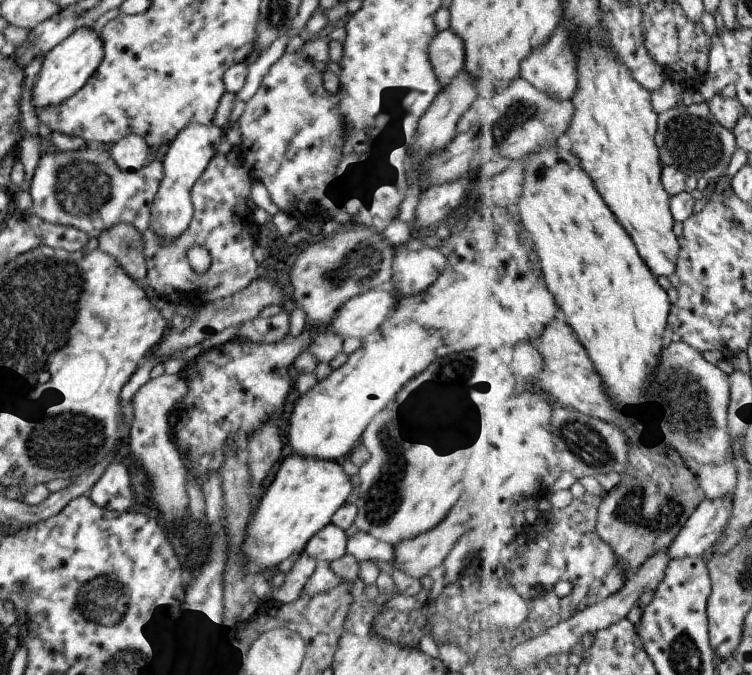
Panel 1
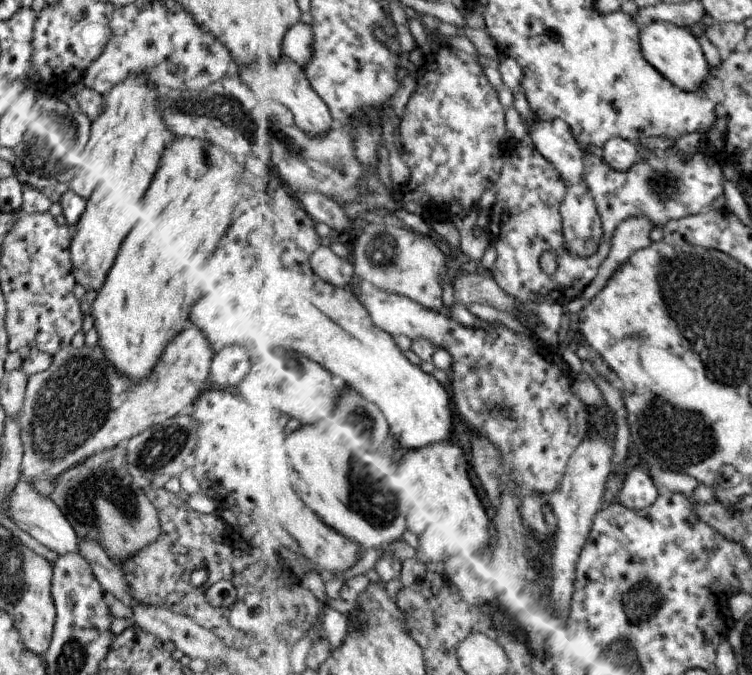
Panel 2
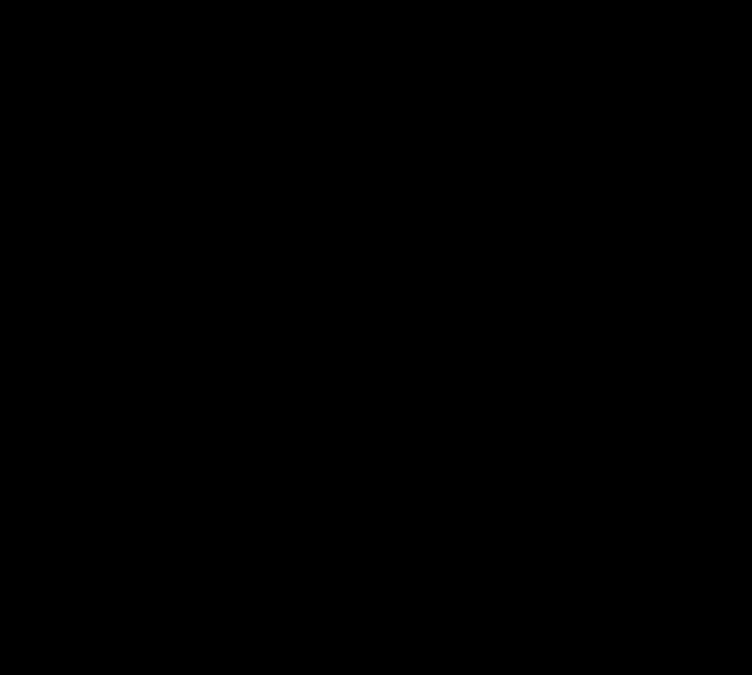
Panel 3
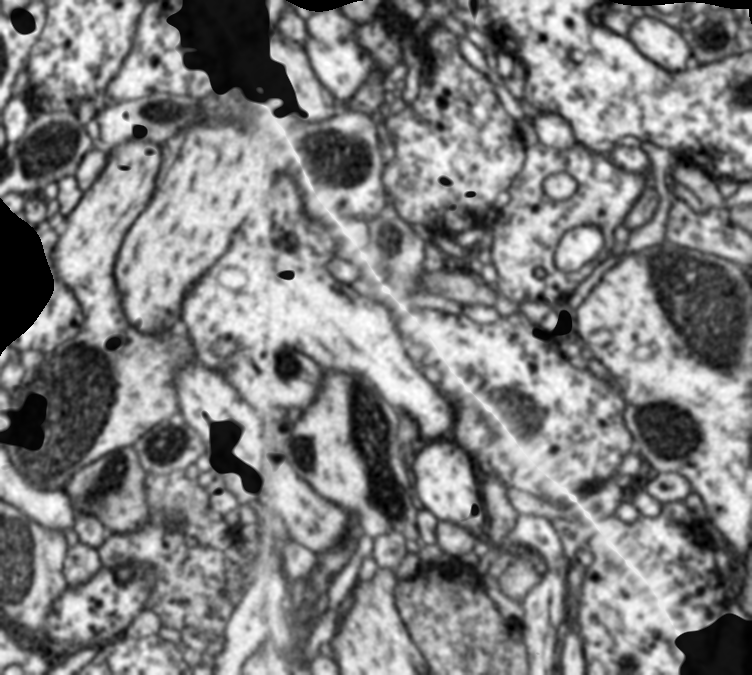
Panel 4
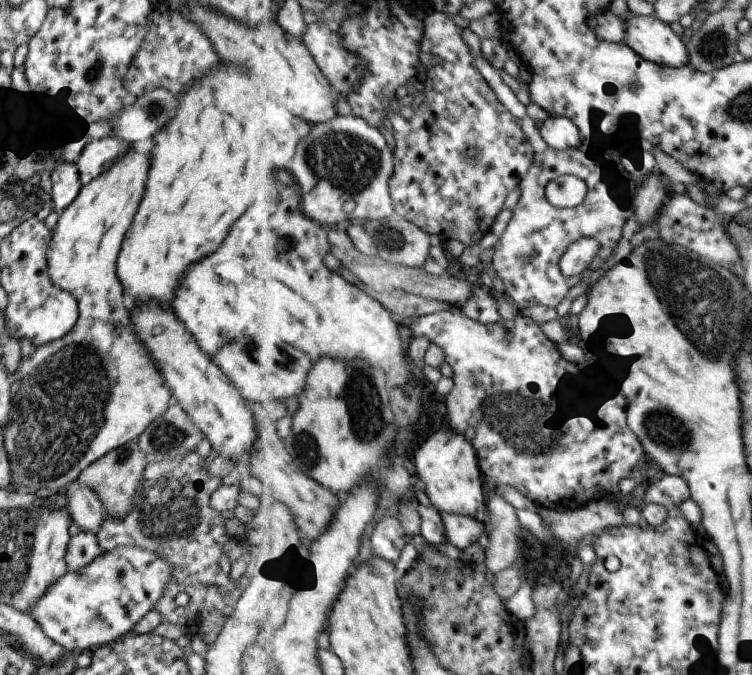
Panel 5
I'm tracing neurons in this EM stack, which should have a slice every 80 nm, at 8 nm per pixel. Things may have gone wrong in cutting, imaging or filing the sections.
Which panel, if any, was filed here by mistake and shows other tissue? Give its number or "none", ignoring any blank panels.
none

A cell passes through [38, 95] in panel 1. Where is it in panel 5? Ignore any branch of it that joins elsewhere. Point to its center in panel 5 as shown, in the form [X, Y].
[652, 38]

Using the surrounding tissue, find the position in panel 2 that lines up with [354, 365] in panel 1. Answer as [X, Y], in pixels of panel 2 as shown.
[393, 361]

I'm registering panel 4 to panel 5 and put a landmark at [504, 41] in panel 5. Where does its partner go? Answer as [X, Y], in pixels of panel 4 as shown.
[501, 37]

